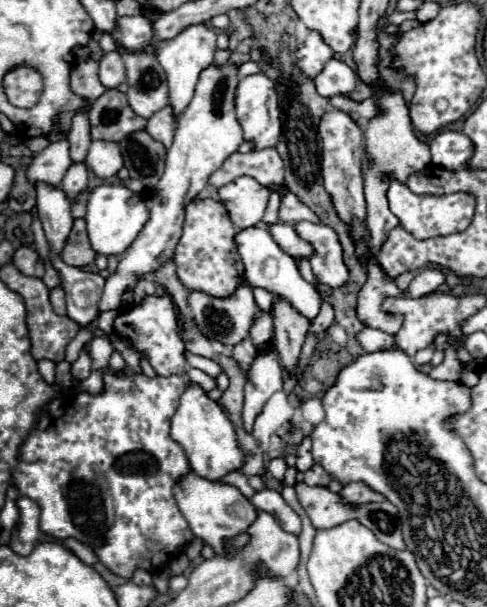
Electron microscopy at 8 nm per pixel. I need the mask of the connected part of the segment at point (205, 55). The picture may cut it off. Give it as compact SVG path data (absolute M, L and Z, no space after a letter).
M206 24L190 26L188 30L180 32L172 40L156 42L156 48L158 48L156 58L158 58L158 62L162 64L162 68L166 70L166 76L168 76L168 98L170 98L172 114L174 114L174 118L178 118L192 100L194 86L196 86L198 78L200 78L200 72L206 70L208 66L212 66L212 62L214 62L216 32L210 30Z

